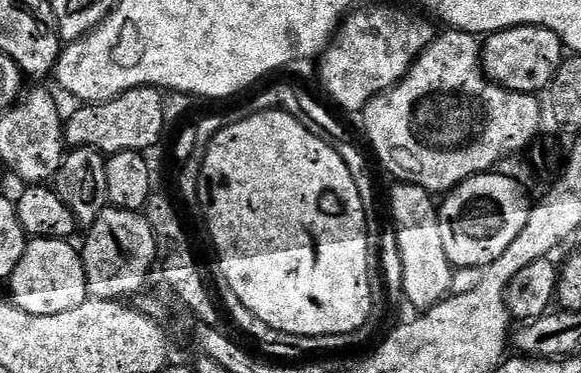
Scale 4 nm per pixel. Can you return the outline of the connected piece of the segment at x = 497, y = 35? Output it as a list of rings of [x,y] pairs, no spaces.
[[[512,26],[506,30],[496,30],[484,39],[481,48],[481,66],[485,77],[512,94],[537,96],[540,90],[541,93],[548,91],[562,61],[561,37],[542,26]]]

